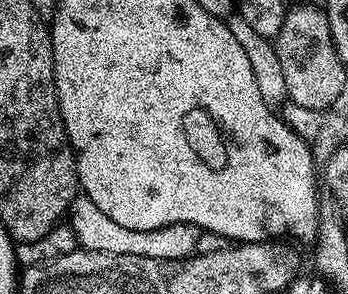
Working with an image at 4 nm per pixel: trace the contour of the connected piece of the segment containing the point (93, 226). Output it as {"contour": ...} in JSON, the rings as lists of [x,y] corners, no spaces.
{"contour":[[[84,196],[74,198],[67,215],[67,222],[73,225],[73,234],[77,237],[76,245],[78,247],[95,252],[122,254],[123,256],[147,256],[164,262],[178,263],[192,258],[194,254],[198,253],[200,246],[197,245],[203,238],[203,231],[198,226],[186,222],[167,224],[150,230],[123,228],[123,224],[115,224],[115,220],[111,220],[111,216],[99,212],[99,208],[95,208],[93,201]]]}

